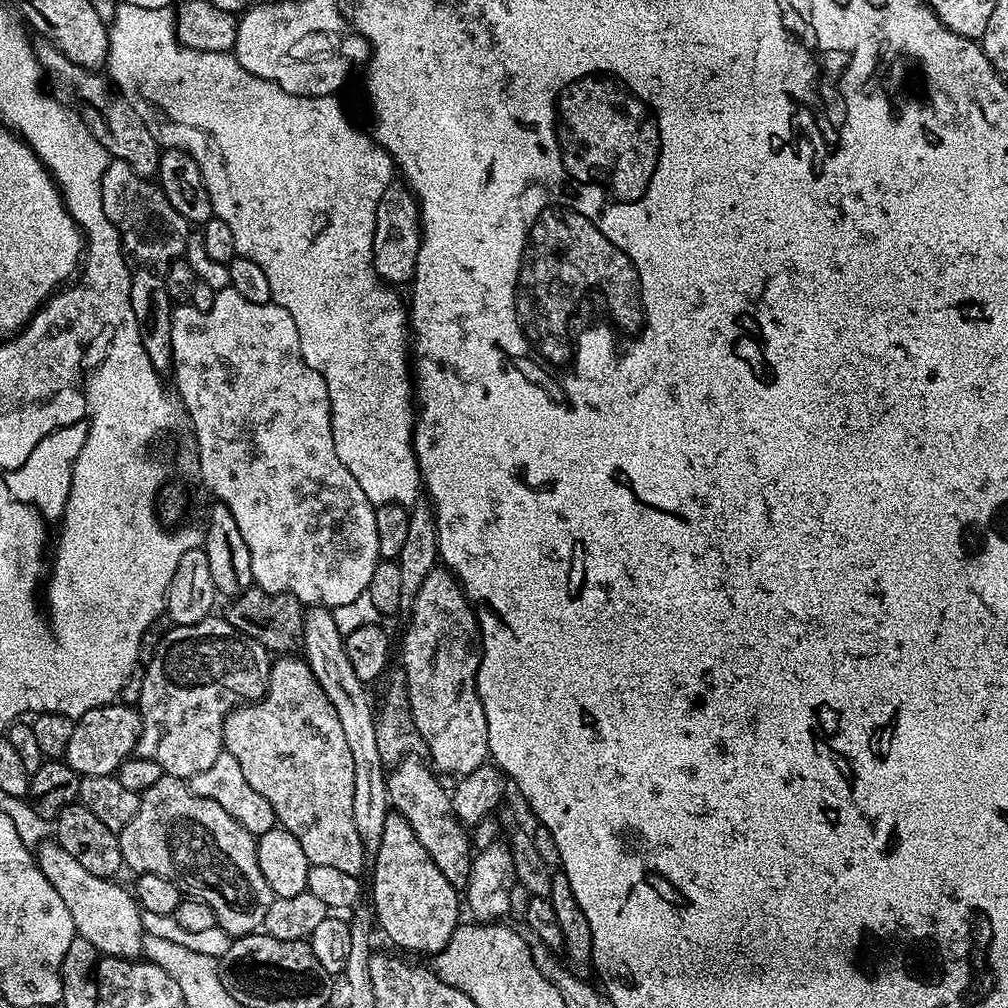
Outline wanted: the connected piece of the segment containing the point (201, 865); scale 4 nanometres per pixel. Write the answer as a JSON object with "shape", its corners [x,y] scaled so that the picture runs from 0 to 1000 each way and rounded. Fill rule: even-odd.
{"shape":[[[162,770],[157,772],[157,776],[153,776],[153,780],[149,780],[149,784],[139,787],[137,808],[133,808],[129,815],[125,815],[117,828],[124,862],[132,861],[132,866],[135,867],[157,867],[161,871],[172,873],[180,886],[194,890],[208,899],[214,908],[216,920],[233,931],[248,929],[261,918],[264,903],[268,903],[268,895],[272,890],[256,855],[255,830],[237,819],[222,821],[210,829],[210,813],[226,813],[224,804],[216,796],[190,786],[188,775],[179,774],[176,770]]]}

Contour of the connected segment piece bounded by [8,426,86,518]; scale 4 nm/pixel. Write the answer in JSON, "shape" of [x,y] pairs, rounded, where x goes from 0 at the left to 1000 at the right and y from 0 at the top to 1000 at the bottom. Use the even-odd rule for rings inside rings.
{"shape":[[[65,423],[58,431],[48,433],[46,438],[37,443],[35,453],[25,452],[22,463],[14,466],[10,463],[8,481],[17,494],[22,494],[30,502],[34,502],[42,511],[59,514],[69,490],[71,463],[85,438],[85,431],[81,431],[74,423]]]}

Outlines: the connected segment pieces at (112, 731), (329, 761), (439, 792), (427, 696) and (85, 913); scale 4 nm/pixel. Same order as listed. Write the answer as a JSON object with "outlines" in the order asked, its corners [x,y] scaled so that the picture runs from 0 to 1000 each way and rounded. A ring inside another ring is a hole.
{"outlines":[[[[112,696],[85,704],[85,708],[74,715],[69,740],[65,740],[63,753],[80,770],[110,770],[121,755],[134,747],[142,719],[138,705],[129,698]]],[[[282,649],[271,654],[266,685],[260,693],[235,700],[222,713],[222,745],[236,752],[244,776],[268,796],[277,820],[283,821],[304,843],[307,858],[332,859],[342,867],[356,870],[363,861],[363,846],[351,817],[351,755],[343,727],[331,700],[324,694],[302,653]]],[[[413,753],[400,754],[384,767],[388,801],[399,812],[403,812],[403,815],[407,815],[407,823],[415,827],[415,835],[423,839],[423,847],[431,851],[431,859],[442,867],[442,875],[446,875],[453,883],[460,883],[467,867],[469,836],[461,818],[456,816],[452,805],[448,803],[445,783],[437,779],[438,771],[424,757],[421,759]]],[[[434,562],[429,564],[423,577],[419,577],[419,585],[415,585],[407,614],[409,620],[401,627],[399,666],[403,669],[405,678],[409,718],[413,722],[413,730],[421,733],[421,738],[429,749],[428,757],[432,765],[437,768],[445,766],[448,772],[455,772],[474,764],[474,760],[478,760],[485,753],[482,708],[478,704],[478,696],[472,684],[472,670],[478,646],[472,604],[468,602],[467,595],[451,570],[445,564]]],[[[45,835],[35,842],[34,848],[50,879],[62,887],[62,895],[65,895],[65,903],[69,903],[69,911],[73,911],[76,926],[93,938],[96,945],[124,950],[135,950],[142,945],[143,911],[128,882],[126,885],[121,878],[114,877],[114,872],[89,867],[89,863],[82,861],[70,847],[65,847],[58,836]]]]}

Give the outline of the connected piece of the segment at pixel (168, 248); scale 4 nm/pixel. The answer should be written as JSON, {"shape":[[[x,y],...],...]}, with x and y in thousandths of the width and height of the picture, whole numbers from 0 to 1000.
{"shape":[[[108,158],[105,165],[105,173],[101,173],[101,208],[105,208],[105,216],[115,223],[119,230],[119,245],[123,248],[123,255],[130,267],[134,267],[134,303],[144,323],[144,340],[150,349],[150,356],[162,364],[167,359],[167,345],[169,339],[169,323],[171,322],[170,307],[173,299],[167,295],[165,288],[165,268],[171,263],[172,258],[178,258],[183,253],[183,245],[188,233],[188,223],[173,204],[165,196],[163,189],[159,188],[158,182],[152,181],[146,175],[133,173],[129,165],[120,159]]]}

